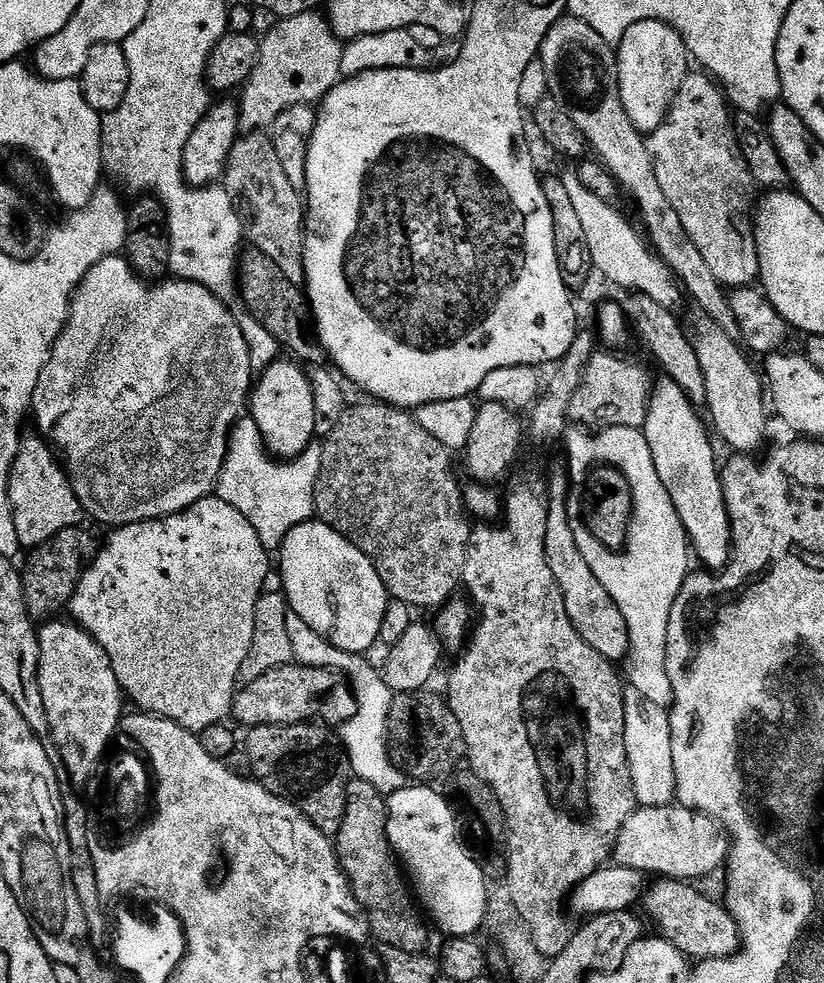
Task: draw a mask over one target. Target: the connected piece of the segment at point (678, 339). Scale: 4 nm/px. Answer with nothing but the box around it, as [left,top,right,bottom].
[626,294,706,406]

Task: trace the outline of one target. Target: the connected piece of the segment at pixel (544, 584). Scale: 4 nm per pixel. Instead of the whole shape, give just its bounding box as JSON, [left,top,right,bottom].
[446,472,638,957]

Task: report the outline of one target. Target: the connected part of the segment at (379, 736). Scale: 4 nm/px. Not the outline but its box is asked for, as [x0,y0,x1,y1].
[286,611,406,794]

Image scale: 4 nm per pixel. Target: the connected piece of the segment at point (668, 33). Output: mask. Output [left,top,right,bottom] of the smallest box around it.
[615,20,690,133]

